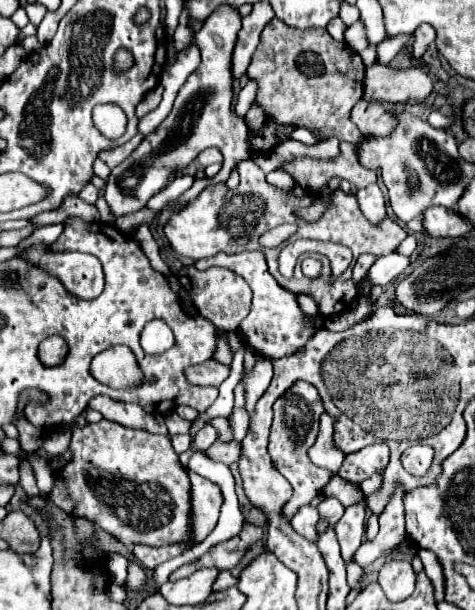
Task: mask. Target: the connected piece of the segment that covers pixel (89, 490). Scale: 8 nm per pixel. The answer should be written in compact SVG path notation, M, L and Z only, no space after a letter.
M101 419L99 423L87 423L83 429L75 427L69 447L73 457L65 467L55 471L55 483L47 497L55 507L93 521L123 545L197 545L193 543L191 529L191 481L187 469L179 463L179 455L173 451L169 435L153 435L143 429L129 429L115 421Z

